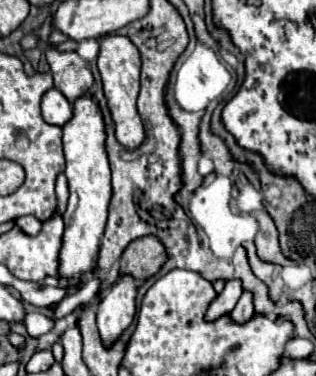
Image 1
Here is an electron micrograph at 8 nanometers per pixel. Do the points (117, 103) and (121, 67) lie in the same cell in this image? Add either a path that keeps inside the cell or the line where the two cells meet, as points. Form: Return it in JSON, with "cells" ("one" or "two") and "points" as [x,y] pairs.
{"cells":"one","points":[[116,84]]}

